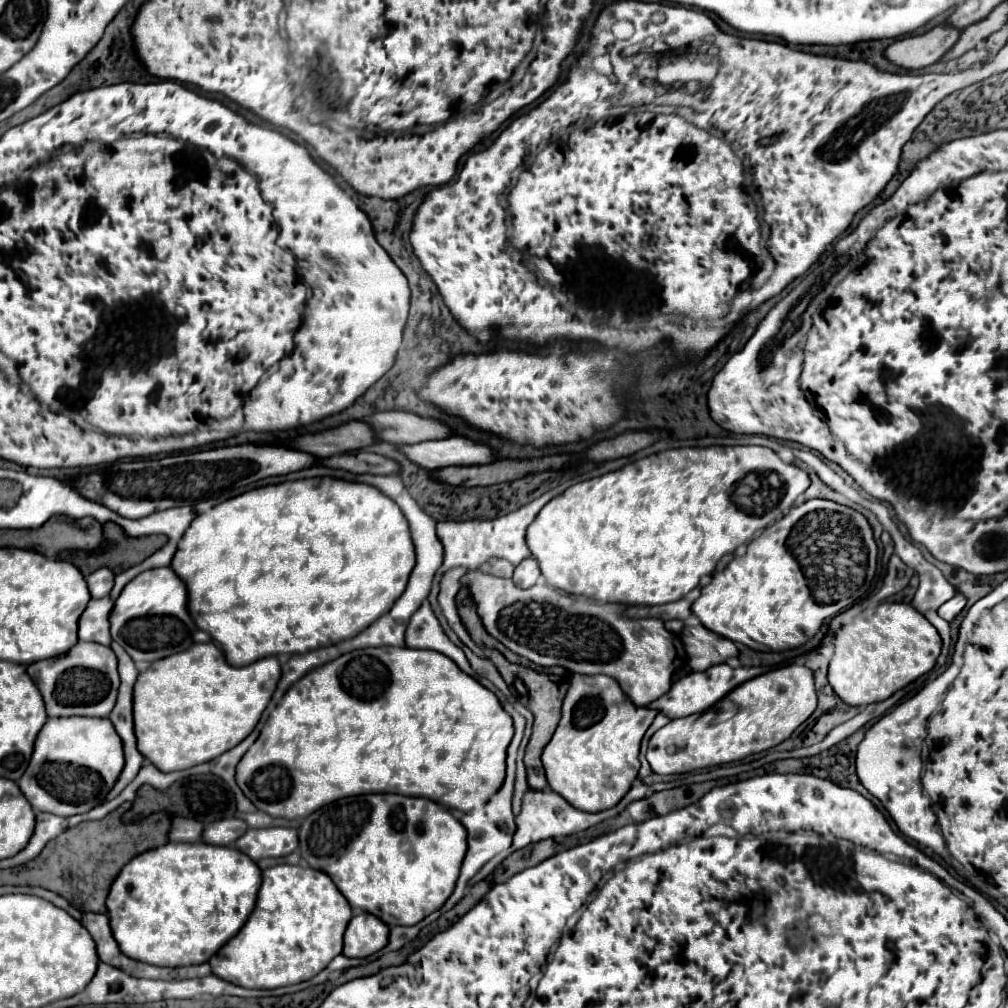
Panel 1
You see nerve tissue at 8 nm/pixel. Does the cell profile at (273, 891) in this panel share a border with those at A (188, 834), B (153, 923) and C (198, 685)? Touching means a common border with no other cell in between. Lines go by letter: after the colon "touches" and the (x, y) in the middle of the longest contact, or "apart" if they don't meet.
A: apart
B: touches (245, 921)
C: apart

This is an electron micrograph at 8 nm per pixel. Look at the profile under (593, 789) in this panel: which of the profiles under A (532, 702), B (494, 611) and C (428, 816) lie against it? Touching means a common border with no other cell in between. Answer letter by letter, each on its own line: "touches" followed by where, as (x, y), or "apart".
A: touches (553, 734)
B: touches (613, 678)
C: apart

